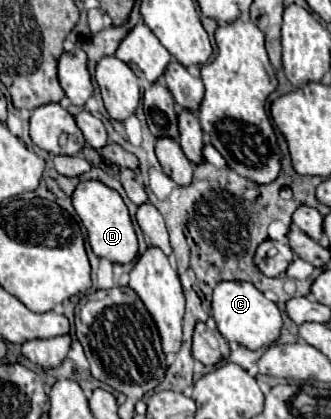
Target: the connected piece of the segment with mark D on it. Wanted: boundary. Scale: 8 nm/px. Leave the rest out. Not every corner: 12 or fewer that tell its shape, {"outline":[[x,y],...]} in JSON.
{"outline":[[97,180],[73,192],[95,256],[137,258],[123,198]]}

